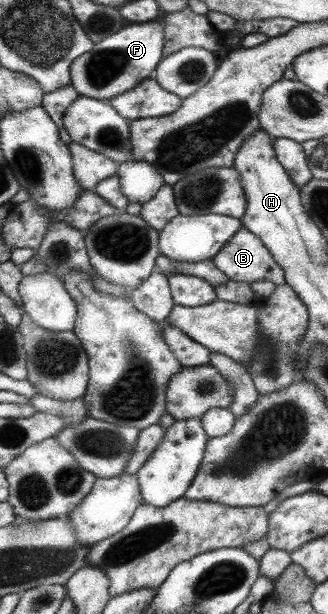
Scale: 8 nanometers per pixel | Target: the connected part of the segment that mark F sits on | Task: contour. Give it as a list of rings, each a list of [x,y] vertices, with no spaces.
[[[158,19],[144,24],[128,23],[117,33],[98,41],[86,53],[70,64],[70,86],[80,96],[94,99],[112,99],[118,93],[132,89],[152,76],[156,64],[163,58],[163,34]]]

